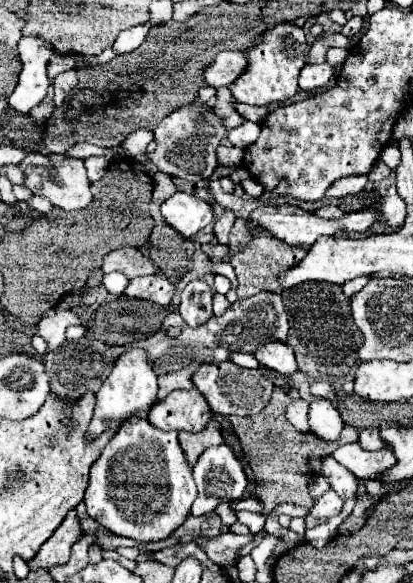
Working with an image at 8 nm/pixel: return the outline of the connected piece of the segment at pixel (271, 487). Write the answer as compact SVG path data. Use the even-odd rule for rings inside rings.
M276 388L272 392L268 406L262 412L254 414L254 416L244 416L244 418L230 416L232 430L236 432L236 436L242 444L244 458L248 460L248 464L254 472L254 492L252 494L256 500L260 500L264 514L272 512L282 502L296 504L296 506L310 506L312 498L308 494L308 484L314 476L308 468L308 460L312 456L324 458L324 456L332 454L340 444L358 440L358 430L354 426L344 426L340 440L336 440L336 442L324 442L324 440L316 438L312 432L308 432L308 434L296 432L284 416L290 400L292 398L282 388Z

